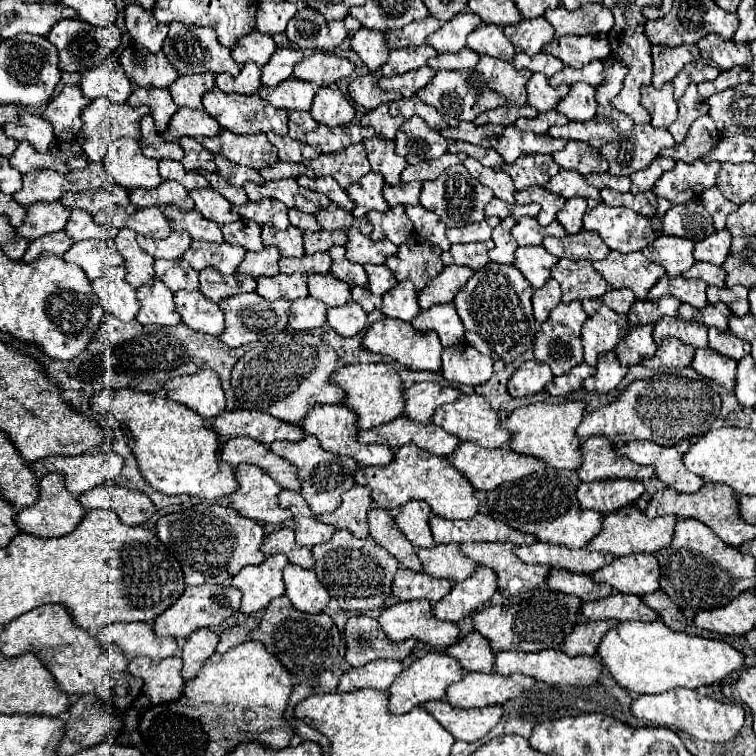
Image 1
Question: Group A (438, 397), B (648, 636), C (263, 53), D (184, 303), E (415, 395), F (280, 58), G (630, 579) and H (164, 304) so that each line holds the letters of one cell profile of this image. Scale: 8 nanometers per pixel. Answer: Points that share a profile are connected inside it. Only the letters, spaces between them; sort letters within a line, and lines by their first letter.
A E
B
C
D
F
G
H

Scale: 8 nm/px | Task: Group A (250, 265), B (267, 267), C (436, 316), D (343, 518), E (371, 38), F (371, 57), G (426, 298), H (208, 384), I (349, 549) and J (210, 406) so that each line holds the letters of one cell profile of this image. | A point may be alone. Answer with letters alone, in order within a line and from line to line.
A B
C
D
E F
G
H J
I

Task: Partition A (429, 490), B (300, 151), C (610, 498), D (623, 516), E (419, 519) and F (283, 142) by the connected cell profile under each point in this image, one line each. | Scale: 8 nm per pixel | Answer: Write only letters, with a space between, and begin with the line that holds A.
A
B F
C
D
E

